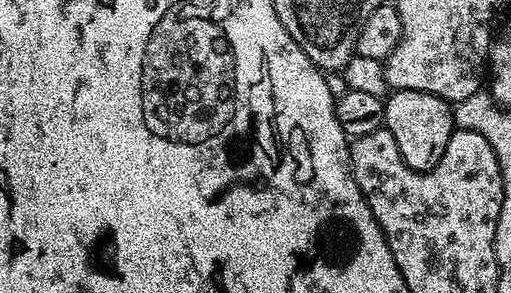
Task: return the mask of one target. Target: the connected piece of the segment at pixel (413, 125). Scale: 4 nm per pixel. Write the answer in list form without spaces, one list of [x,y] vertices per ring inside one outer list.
[[[398,89],[387,95],[389,97],[384,101],[383,128],[394,135],[394,143],[398,143],[398,151],[406,167],[419,173],[433,169],[442,159],[446,143],[450,143],[450,135],[457,128],[453,106],[438,95],[430,95],[426,91]]]

